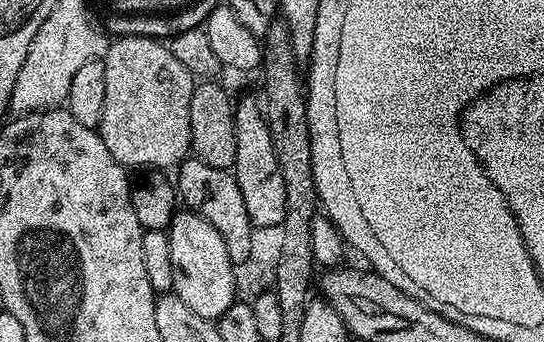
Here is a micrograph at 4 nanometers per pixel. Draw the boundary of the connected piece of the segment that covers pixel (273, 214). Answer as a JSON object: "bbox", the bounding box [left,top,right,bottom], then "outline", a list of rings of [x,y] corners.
{"bbox":[234,98,286,228],"outline":[[[237,98],[234,103],[236,120],[234,121],[234,141],[236,142],[236,161],[234,174],[238,189],[242,189],[242,201],[246,201],[246,213],[255,227],[279,228],[286,217],[285,182],[275,157],[274,144],[271,141],[265,114],[261,104],[252,99]]]}

